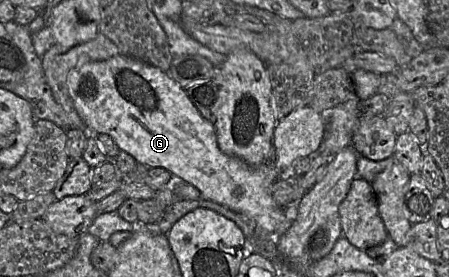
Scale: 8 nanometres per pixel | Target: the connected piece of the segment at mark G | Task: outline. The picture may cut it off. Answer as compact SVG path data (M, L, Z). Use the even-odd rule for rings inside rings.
M118 54L108 60L89 62L84 64L80 68L73 70L68 75L67 85L69 95L74 102L78 114L84 121L86 128L90 130L94 135L99 133L108 134L118 145L120 150L130 154L137 162L142 163L148 167L165 168L166 170L171 172L172 175L179 176L185 182L188 182L195 186L201 193L200 198L211 200L235 212L247 215L248 217L254 219L259 227L261 227L263 230L266 230L266 232L274 234L275 236L283 234L292 225L292 222L297 216L298 203L291 203L287 207L278 206L272 198L271 186L280 178L280 174L282 172L289 172L291 170L291 166L296 159L302 157L310 157L310 159L312 159L315 155L319 154L319 152L317 151L324 137L324 120L321 114L315 111L312 107L304 106L297 108L278 121L273 132L273 146L276 150L276 160L274 164L261 164L259 166L250 166L243 160L235 156L227 155L221 151L217 143L215 125L213 125L211 122L201 116L200 112L192 104L189 97L187 96L185 89L180 87L178 83L173 78L171 78L168 73L162 71L158 67L152 66L135 58Z

